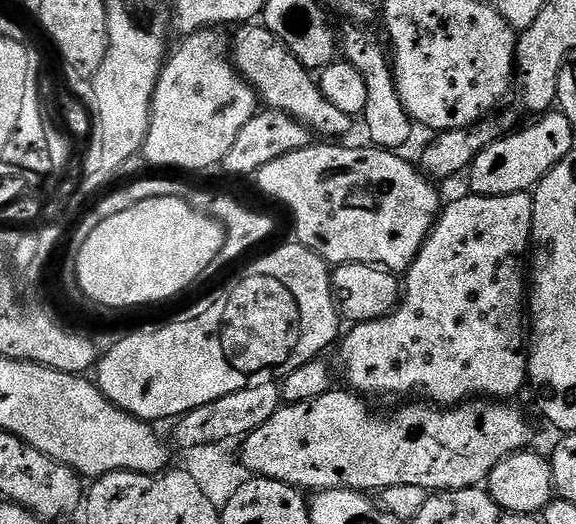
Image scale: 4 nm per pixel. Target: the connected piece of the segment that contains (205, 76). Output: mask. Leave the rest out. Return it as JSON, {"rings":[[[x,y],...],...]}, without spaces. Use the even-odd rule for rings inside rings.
{"rings":[[[217,28],[202,29],[181,38],[178,50],[171,52],[158,76],[154,102],[150,108],[150,126],[144,146],[144,157],[154,165],[170,169],[210,169],[221,166],[222,161],[232,151],[240,127],[248,123],[260,109],[260,98],[254,88],[242,77],[228,56],[232,45],[225,32]]]}

